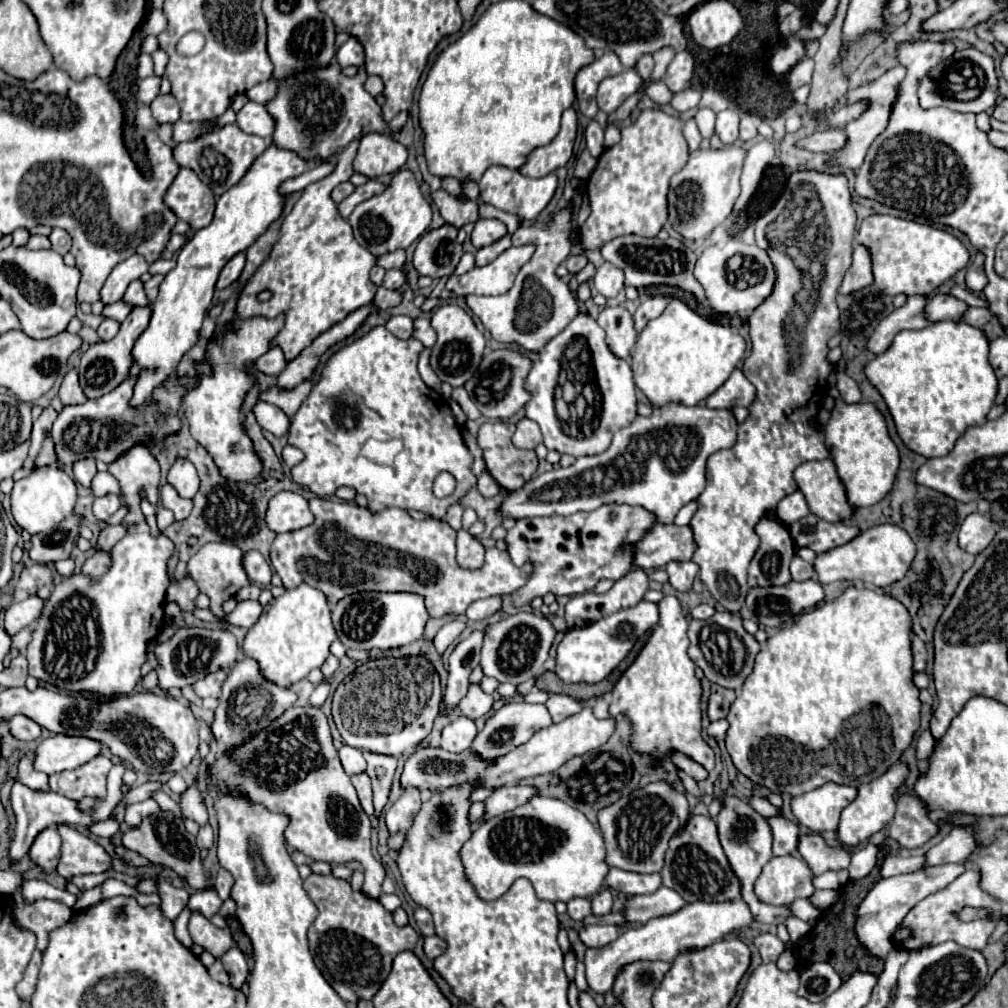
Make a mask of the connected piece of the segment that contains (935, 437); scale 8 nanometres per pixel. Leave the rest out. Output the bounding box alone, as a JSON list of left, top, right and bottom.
[866,321,998,457]

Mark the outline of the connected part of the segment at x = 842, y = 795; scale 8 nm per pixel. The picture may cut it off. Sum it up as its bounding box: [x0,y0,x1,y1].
[792,783,856,833]

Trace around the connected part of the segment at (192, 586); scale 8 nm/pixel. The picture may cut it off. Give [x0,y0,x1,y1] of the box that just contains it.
[166,577,198,613]

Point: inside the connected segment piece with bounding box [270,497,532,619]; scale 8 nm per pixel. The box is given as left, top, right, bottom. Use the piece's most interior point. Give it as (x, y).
(348, 549)

